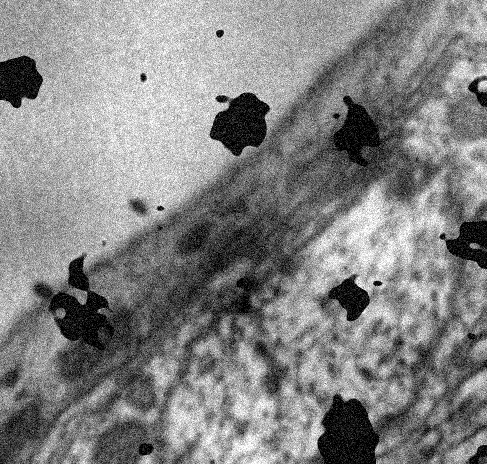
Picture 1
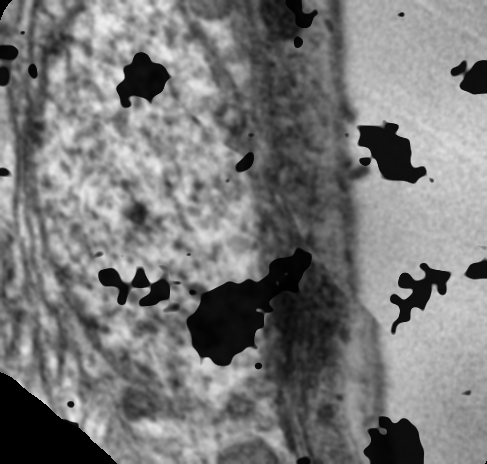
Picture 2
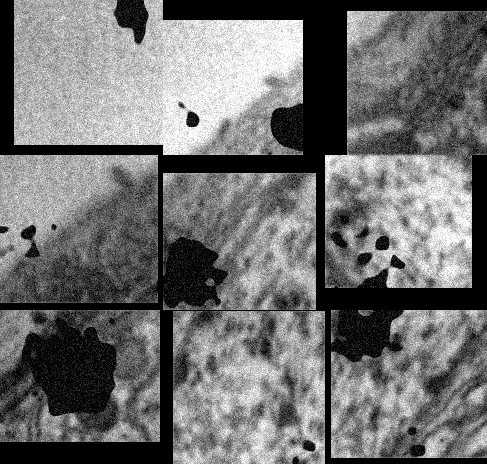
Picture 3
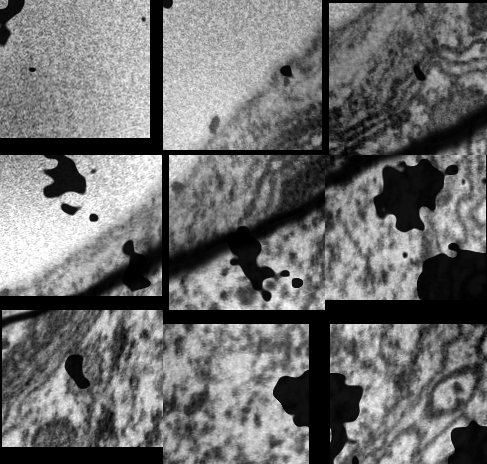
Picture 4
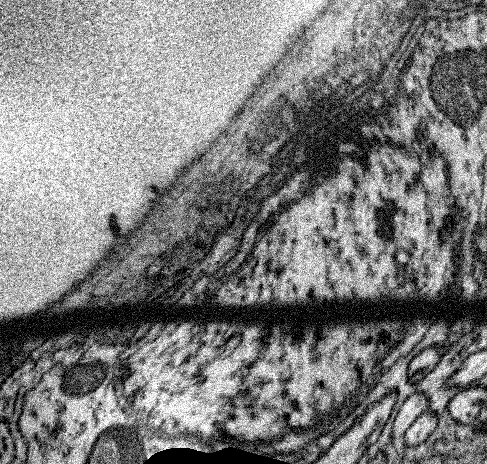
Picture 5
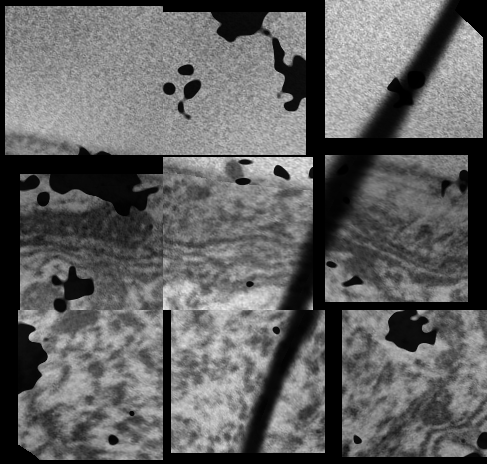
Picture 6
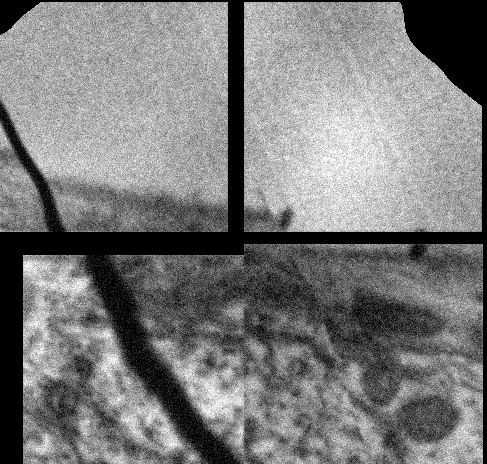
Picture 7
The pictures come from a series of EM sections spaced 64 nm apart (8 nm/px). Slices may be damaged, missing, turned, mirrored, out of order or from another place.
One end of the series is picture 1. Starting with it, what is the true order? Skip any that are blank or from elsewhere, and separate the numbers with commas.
1, 7, 5, 2, 6, 4, 3

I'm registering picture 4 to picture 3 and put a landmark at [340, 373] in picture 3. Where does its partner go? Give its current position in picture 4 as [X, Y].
[273, 376]

